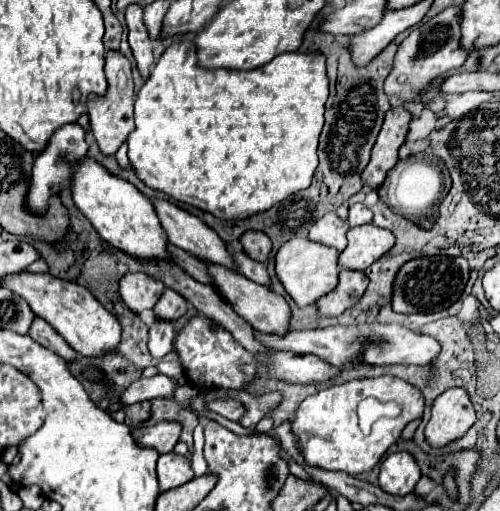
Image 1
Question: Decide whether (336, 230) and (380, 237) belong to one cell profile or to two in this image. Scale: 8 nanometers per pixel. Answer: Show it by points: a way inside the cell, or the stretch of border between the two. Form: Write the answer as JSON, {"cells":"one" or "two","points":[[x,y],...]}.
{"cells":"two","points":[[339,253],[342,253],[346,249],[347,233],[349,227]]}

